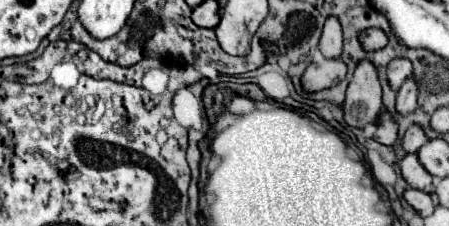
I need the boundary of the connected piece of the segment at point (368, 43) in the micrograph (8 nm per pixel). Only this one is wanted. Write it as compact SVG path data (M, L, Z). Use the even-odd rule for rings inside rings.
M369 28L369 30L361 32L359 40L367 52L375 52L375 50L381 50L387 46L387 36L379 28Z

